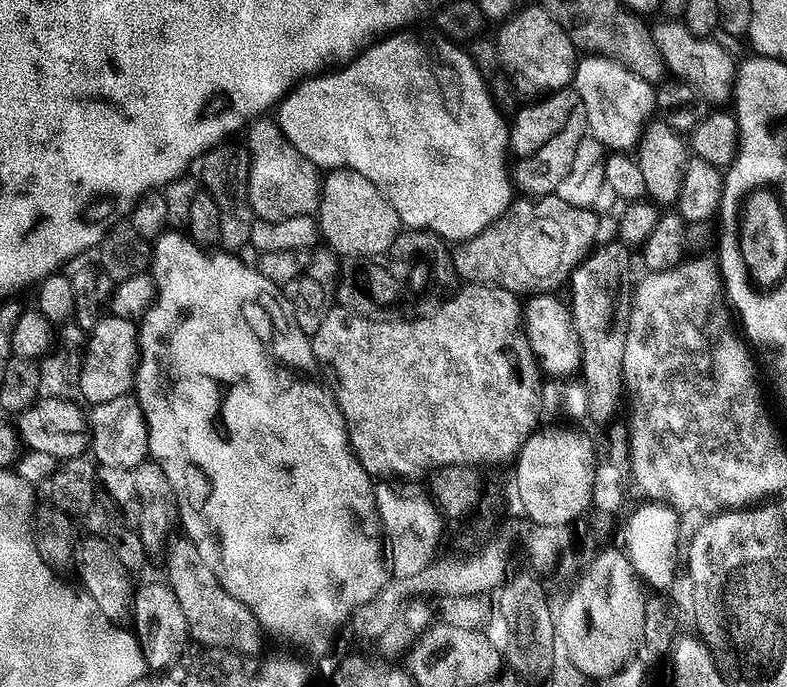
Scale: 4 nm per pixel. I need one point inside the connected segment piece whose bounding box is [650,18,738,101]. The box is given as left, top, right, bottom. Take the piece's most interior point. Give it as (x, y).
(701, 61)

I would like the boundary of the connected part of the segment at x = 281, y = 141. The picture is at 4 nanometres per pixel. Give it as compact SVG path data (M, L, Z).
M269 118L254 120L247 129L248 138L244 140L248 149L248 201L253 213L264 220L278 220L282 217L313 215L320 205L320 192L323 184L320 170L308 159L303 158L295 147L284 137L277 121Z

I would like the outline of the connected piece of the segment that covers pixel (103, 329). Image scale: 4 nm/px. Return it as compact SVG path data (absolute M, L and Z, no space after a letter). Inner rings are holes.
M101 315L87 333L88 345L78 364L78 392L92 404L108 404L119 401L133 391L136 383L136 366L140 354L140 337L135 319L126 316Z

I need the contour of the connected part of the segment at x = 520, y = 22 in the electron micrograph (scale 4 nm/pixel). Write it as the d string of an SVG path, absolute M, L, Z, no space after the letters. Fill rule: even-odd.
M521 7L515 16L503 21L499 28L500 58L509 73L517 77L520 75L536 88L548 88L544 90L564 90L573 83L578 59L577 45L569 29L565 28L547 8Z

